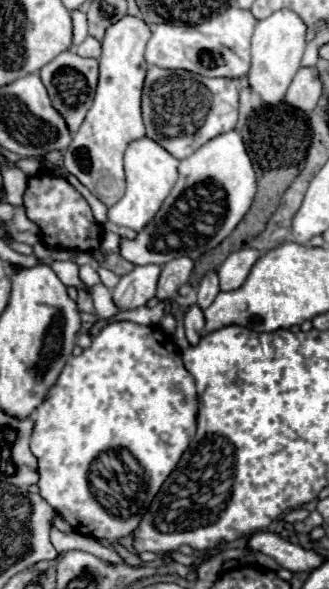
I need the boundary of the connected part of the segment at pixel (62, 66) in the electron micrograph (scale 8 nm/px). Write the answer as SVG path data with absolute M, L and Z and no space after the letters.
M66 50L58 54L52 62L48 62L40 70L40 78L48 90L48 96L52 100L52 106L60 112L60 116L66 120L66 126L70 134L74 136L92 106L94 92L96 92L96 82L98 82L98 60L94 58L82 58L74 50Z

